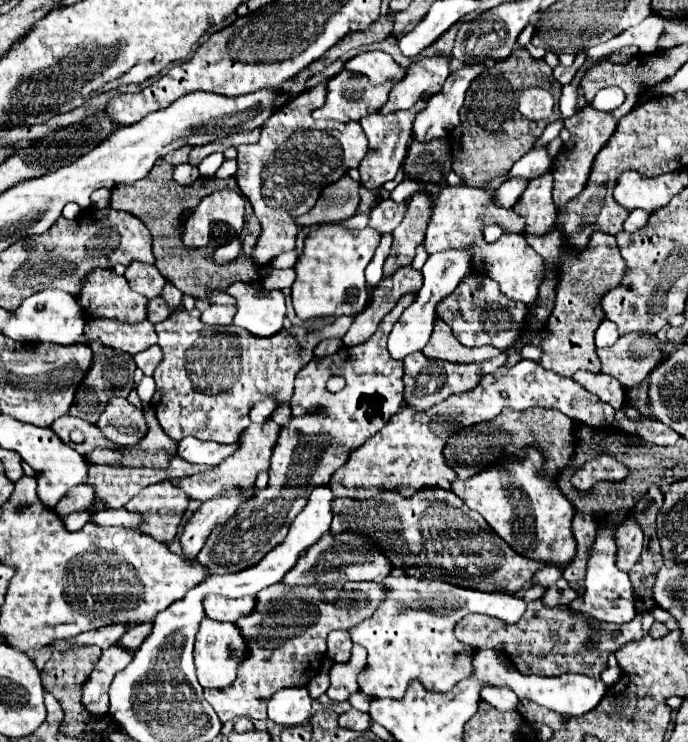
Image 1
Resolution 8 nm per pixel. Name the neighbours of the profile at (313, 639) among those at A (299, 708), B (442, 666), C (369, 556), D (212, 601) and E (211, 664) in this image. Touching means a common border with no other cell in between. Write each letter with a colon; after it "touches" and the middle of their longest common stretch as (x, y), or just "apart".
A: touches (277, 691)
B: touches (361, 620)
C: touches (295, 586)
D: touches (250, 612)
E: touches (238, 664)

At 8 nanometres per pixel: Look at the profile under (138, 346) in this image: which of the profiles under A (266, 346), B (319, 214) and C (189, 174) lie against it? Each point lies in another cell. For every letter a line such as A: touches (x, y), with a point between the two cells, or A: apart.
A: touches (156, 334)
B: apart
C: apart

